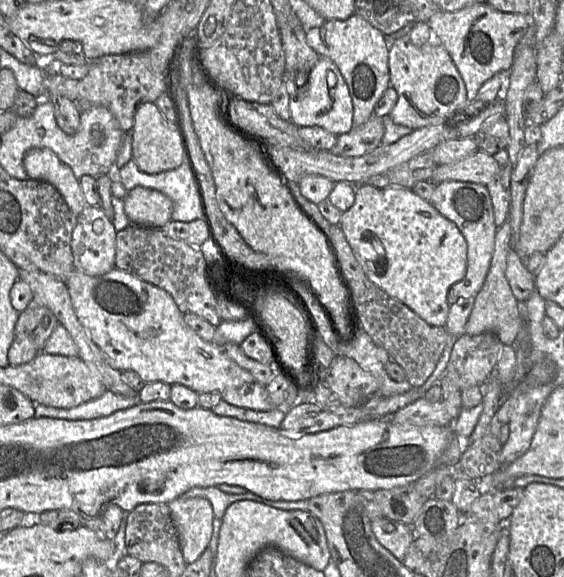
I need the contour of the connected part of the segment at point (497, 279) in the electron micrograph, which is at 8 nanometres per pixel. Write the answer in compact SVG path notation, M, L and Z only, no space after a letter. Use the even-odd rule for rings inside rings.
M507 219L497 229L489 271L481 290L475 297L471 314L465 325L466 334L493 333L503 345L513 345L520 329L519 301L514 297L505 277L507 254L510 248L512 248L512 235L510 223Z

